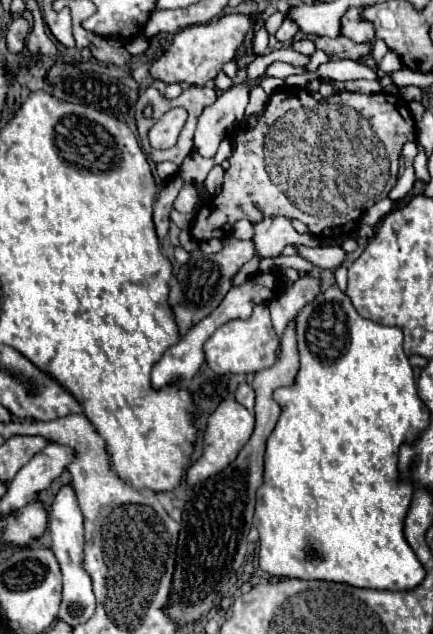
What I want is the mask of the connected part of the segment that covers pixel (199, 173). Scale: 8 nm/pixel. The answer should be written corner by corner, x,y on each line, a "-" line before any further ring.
228,139
222,141
222,149
212,159
206,159
206,157
202,157
194,151
194,153
190,153
190,157
184,159
184,163
180,165
178,175
188,183
202,183
206,179
206,175
210,173
210,169
220,165
224,159
228,159
230,153
232,153
232,145
230,145

